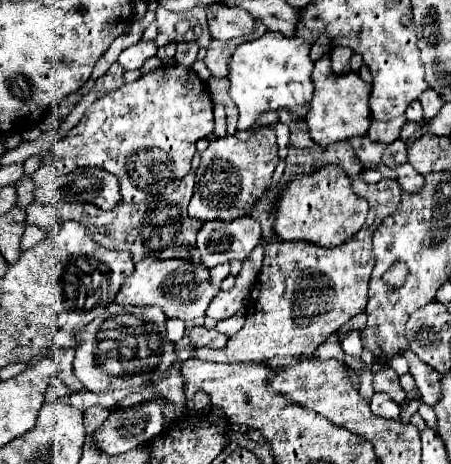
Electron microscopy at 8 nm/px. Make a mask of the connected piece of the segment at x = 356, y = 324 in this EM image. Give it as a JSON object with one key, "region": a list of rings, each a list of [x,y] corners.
{"region":[[[360,314],[358,318],[354,316],[350,322],[348,322],[344,327],[342,327],[342,330],[345,330],[345,332],[340,332],[339,334],[339,342],[344,338],[346,333],[351,330],[363,330],[367,326],[367,314]]]}

